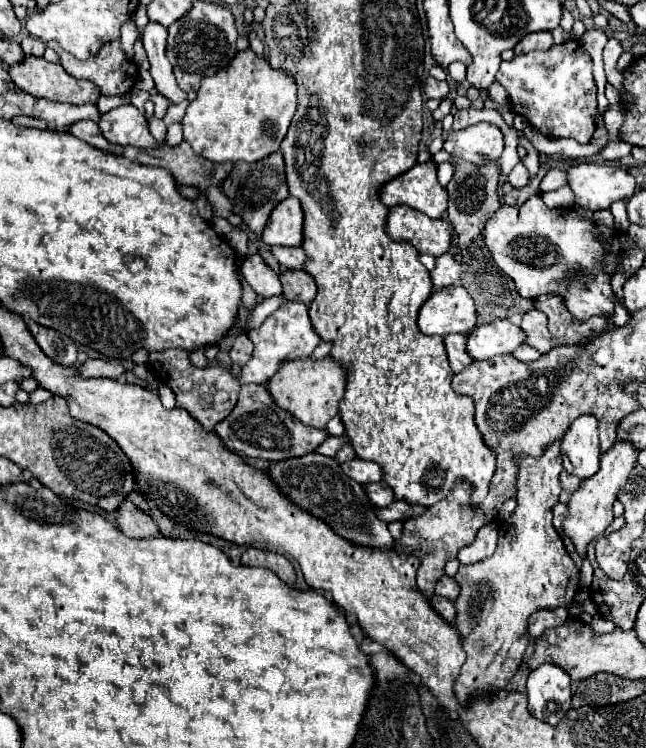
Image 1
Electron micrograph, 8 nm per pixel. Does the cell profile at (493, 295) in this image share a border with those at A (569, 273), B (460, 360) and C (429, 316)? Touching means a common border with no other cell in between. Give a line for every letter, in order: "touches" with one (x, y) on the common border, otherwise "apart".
A: touches (493, 258)
B: apart
C: touches (473, 300)

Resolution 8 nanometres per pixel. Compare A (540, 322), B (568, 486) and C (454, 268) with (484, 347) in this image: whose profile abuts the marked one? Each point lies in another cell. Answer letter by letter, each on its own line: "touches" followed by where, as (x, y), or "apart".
A: touches (524, 331)
B: apart
C: apart

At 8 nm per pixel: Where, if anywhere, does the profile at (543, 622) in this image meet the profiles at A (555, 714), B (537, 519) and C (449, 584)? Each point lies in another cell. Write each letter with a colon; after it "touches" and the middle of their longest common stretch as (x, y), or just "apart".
A: apart
B: touches (536, 613)
C: apart

